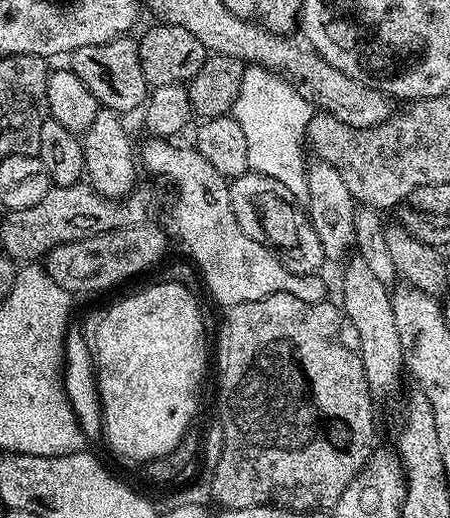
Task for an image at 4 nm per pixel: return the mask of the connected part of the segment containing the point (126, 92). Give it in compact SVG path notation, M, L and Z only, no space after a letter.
M130 37L113 39L104 45L88 45L84 49L69 52L68 69L88 85L92 97L105 110L125 113L137 112L148 98L148 84L144 77L144 69L140 67L138 44Z

